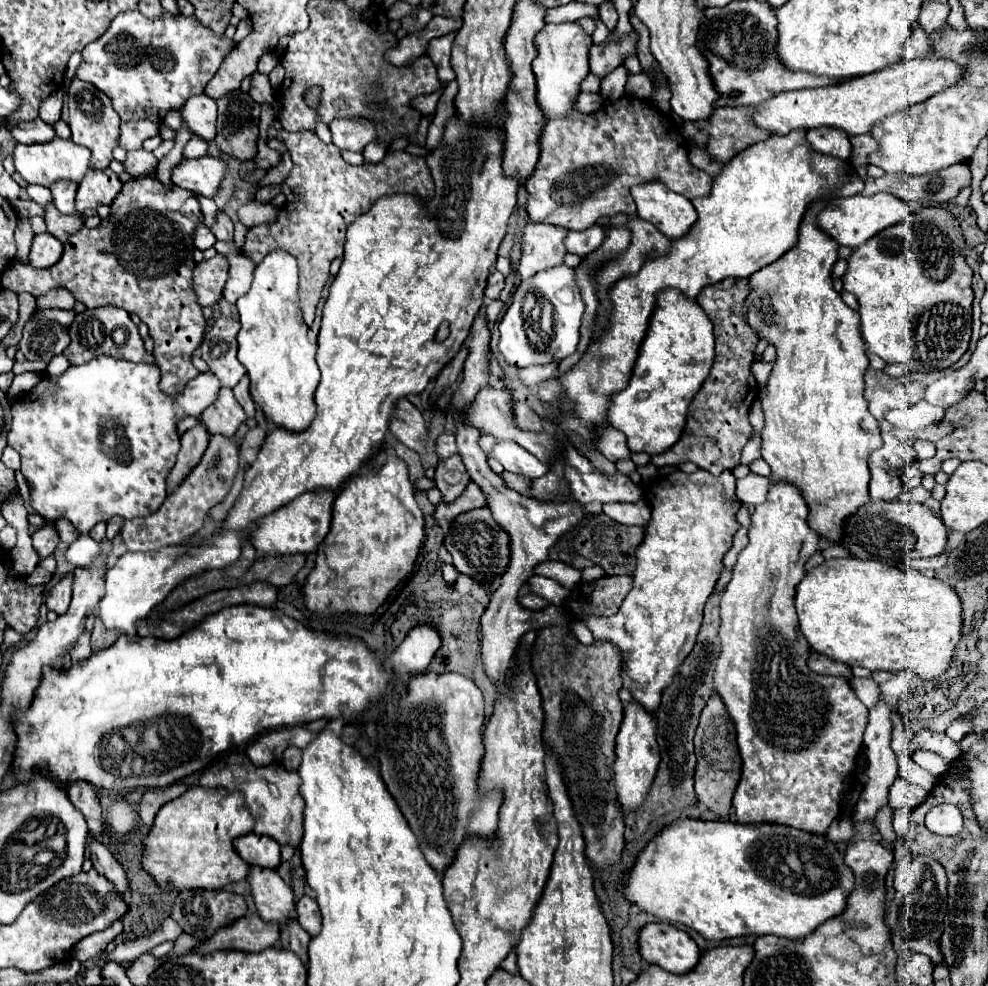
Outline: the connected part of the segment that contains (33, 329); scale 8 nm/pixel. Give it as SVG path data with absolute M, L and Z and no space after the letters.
M30 318L22 330L18 348L28 360L50 362L52 356L62 354L68 342L70 336L66 326L48 318Z

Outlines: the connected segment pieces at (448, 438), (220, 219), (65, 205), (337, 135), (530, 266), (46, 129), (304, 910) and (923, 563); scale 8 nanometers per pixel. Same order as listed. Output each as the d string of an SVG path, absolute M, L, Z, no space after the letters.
M442 434L442 436L438 436L438 440L436 440L436 448L434 448L434 450L436 450L436 454L438 454L440 460L446 460L446 458L458 454L456 438L454 438L452 434Z
M218 210L218 212L216 212L216 222L210 226L210 230L212 230L212 234L214 234L218 240L232 240L234 226L232 226L230 216L228 216L224 210Z
M58 180L52 184L52 196L54 196L54 206L62 212L62 214L76 214L74 208L74 198L76 198L76 190L78 184L72 180Z
M332 120L330 122L332 132L332 144L340 150L350 152L362 152L366 144L376 140L374 126L370 122L358 122L358 120Z
M528 222L522 242L522 260L518 264L518 272L522 278L530 278L532 274L558 266L564 260L564 236L568 230L554 224L544 222Z
M40 118L32 120L32 122L16 122L16 126L8 126L6 120L2 120L4 128L12 134L12 138L18 144L38 144L38 142L48 142L56 136L54 128L46 122L42 122Z
M304 896L300 902L298 902L298 922L300 926L314 938L320 934L320 928L322 928L322 914L320 914L320 908L316 904L314 898L308 898Z
M940 554L934 558L926 558L926 560L912 560L910 566L916 570L938 570L948 562L948 554Z

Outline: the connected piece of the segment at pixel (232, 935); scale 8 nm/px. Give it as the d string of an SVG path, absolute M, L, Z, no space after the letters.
M248 914L234 924L222 928L212 936L212 940L204 942L198 952L214 952L214 950L240 950L240 952L262 952L266 948L276 946L280 936L278 922L264 922L258 914Z

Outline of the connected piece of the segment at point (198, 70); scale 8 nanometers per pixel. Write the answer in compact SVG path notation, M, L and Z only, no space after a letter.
M124 12L112 20L110 28L98 40L90 42L82 50L82 62L76 68L76 78L102 90L112 100L114 110L118 112L122 120L126 122L150 120L160 124L170 110L180 110L190 96L204 92L204 86L220 68L228 50L232 50L232 44L234 40L226 36L216 38L212 30L208 30L206 26L200 26L200 22L196 22L194 16L190 18L182 14L170 16L168 12L164 12L162 18L150 20L150 18L144 18L140 12Z

